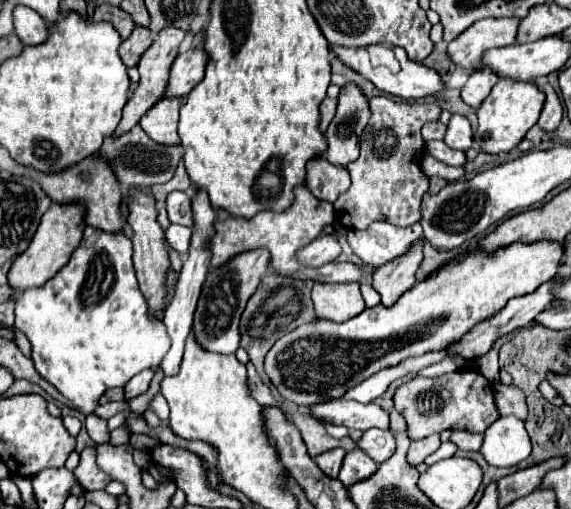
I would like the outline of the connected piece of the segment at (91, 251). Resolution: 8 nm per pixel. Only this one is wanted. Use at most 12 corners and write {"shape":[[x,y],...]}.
{"shape":[[84,229],[16,299],[34,369],[82,413],[158,367],[132,241]]}

